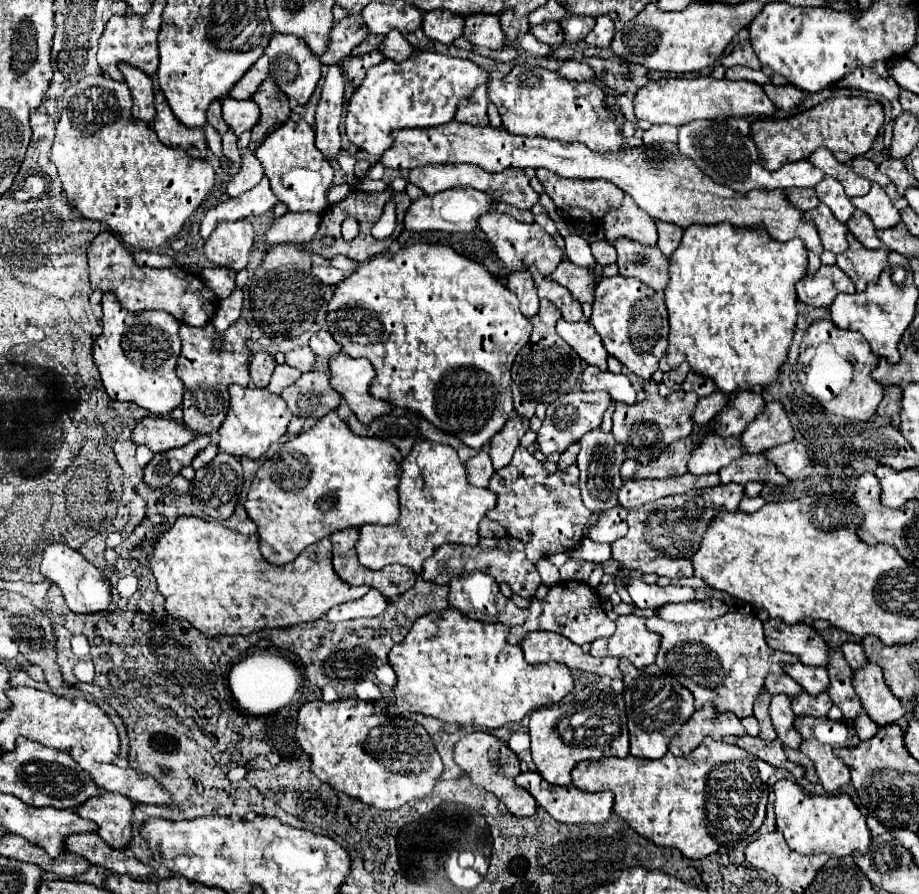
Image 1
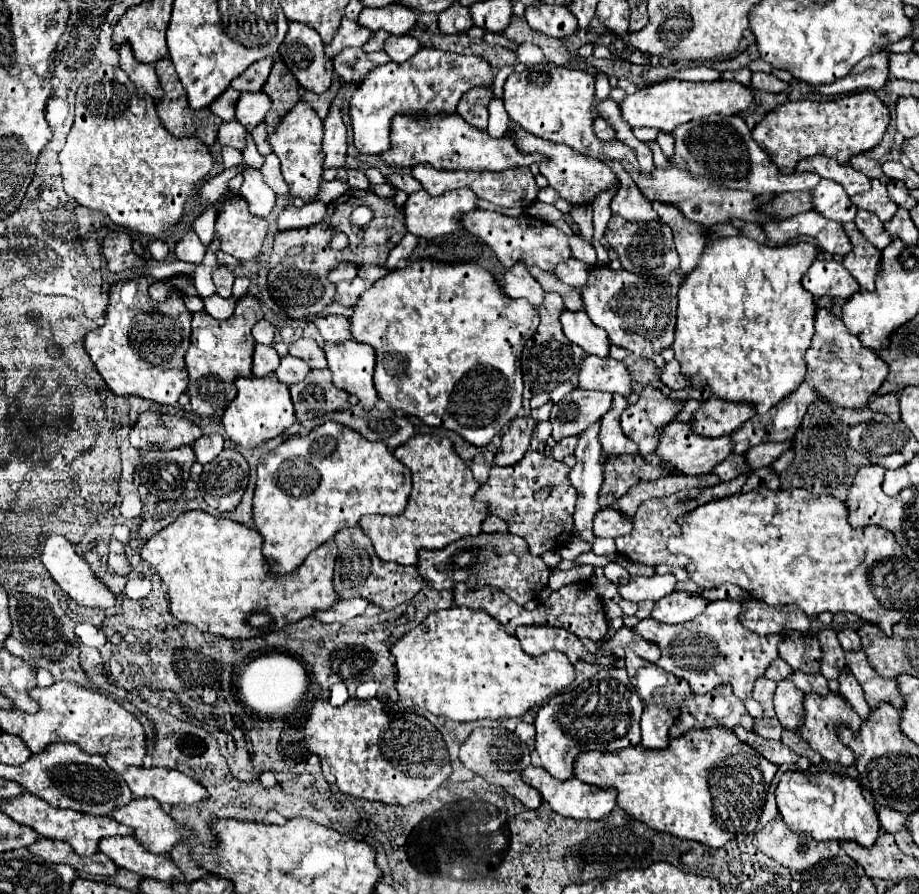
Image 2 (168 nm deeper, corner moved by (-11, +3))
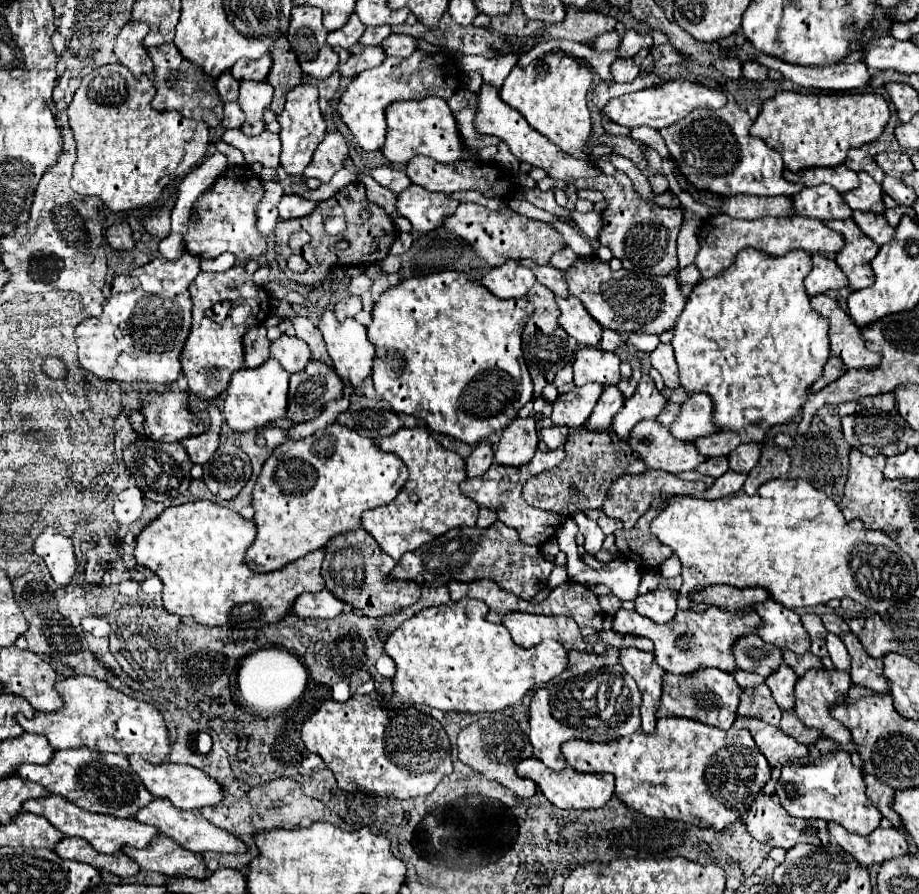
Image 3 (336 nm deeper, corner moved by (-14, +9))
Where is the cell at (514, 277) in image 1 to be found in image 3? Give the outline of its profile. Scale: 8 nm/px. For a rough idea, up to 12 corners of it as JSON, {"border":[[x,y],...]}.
{"border":[[518,261],[488,271],[478,283],[500,299],[520,299],[536,279]]}

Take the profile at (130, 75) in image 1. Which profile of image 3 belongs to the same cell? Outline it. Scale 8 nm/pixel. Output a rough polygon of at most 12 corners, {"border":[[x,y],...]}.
{"border":[[130,21],[118,33],[114,53],[134,77],[152,73],[142,45],[146,23]]}

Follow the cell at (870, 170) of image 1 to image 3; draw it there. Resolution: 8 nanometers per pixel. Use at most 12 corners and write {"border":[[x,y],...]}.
{"border":[[850,149],[844,165],[870,173],[876,183],[884,179],[866,149]]}

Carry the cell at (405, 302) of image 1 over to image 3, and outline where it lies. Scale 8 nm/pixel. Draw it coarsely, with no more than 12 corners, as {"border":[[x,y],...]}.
{"border":[[458,271],[380,295],[372,379],[468,445],[532,399],[534,307]]}

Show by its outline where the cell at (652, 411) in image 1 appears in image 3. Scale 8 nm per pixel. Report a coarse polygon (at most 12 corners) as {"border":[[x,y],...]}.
{"border":[[648,375],[614,415],[620,439],[642,419],[656,417],[666,405]]}

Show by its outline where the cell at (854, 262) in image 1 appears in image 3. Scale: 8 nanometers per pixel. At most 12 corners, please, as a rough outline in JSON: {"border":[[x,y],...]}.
{"border":[[854,219],[822,221],[844,237],[836,263],[852,291],[874,283],[878,245]]}

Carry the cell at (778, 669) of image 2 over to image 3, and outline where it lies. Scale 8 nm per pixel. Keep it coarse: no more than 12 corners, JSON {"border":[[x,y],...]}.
{"border":[[756,633],[734,643],[740,669],[762,677],[782,663],[780,649]]}

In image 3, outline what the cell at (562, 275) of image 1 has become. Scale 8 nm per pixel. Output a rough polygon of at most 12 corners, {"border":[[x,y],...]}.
{"border":[[570,247],[554,253],[550,265],[566,271],[578,255]]}

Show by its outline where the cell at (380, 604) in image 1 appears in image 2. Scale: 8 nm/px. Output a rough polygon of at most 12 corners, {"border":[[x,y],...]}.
{"border":[[365,597],[339,601],[327,611],[315,613],[321,623],[349,621],[365,609],[371,601]]}

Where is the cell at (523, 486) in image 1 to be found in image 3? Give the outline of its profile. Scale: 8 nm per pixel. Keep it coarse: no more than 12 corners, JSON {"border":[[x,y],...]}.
{"border":[[536,451],[522,467],[492,463],[460,491],[518,531],[542,545],[566,521],[522,499],[536,473],[564,461],[564,451]]}

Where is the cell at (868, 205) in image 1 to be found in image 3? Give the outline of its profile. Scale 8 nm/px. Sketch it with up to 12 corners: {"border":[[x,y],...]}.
{"border":[[866,173],[844,193],[852,211],[884,213],[882,187]]}

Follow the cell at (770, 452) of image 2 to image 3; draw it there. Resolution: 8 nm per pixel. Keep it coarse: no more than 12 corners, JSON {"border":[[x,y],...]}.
{"border":[[744,443],[728,455],[730,471],[748,473],[760,459],[758,443]]}

